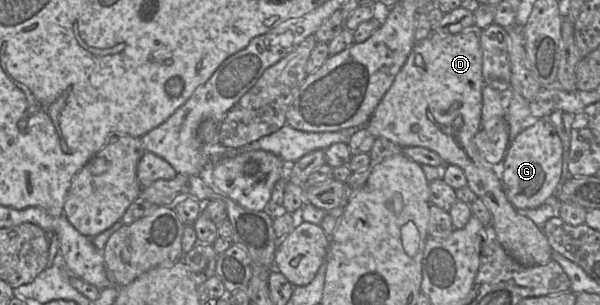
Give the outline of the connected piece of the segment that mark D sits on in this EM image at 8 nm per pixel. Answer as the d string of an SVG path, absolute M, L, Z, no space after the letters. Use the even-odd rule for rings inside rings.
M476 29L459 33L430 33L427 38L415 42L406 62L397 73L393 84L384 95L370 120L365 125L375 137L386 138L402 148L423 147L436 152L445 164L459 166L465 173L467 185L481 198L492 214L492 225L497 238L506 252L524 266L546 265L552 260L552 248L548 238L529 217L520 213L507 199L501 180L474 144L474 136L481 128L482 50Z

